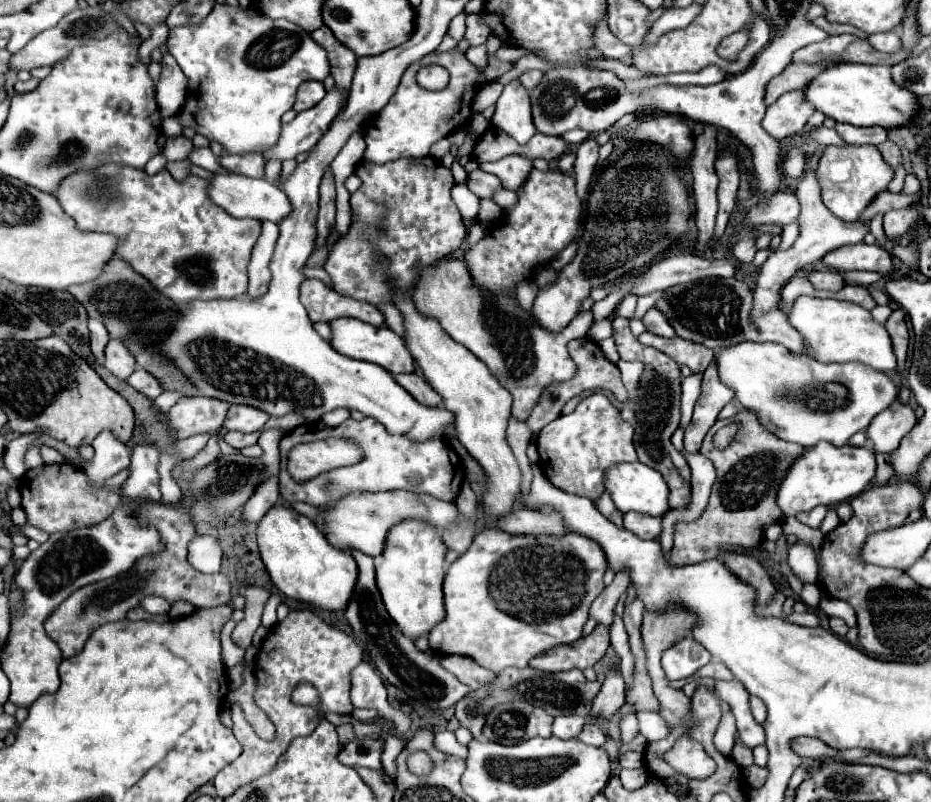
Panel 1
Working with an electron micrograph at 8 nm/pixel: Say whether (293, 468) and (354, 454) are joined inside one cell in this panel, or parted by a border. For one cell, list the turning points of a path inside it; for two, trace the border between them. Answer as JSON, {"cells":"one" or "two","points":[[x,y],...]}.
{"cells":"one","points":[[298,472]]}

